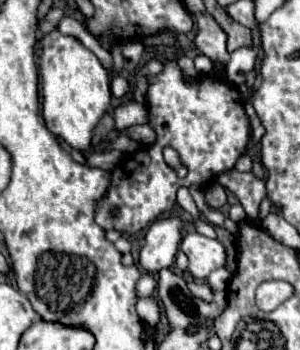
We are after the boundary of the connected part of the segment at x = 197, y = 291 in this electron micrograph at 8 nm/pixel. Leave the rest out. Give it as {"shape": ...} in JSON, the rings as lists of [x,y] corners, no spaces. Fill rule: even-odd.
{"shape":[[[192,283],[192,285],[190,285],[190,291],[192,291],[196,297],[204,299],[204,301],[212,301],[212,299],[214,299],[214,291],[212,291],[212,287],[206,285],[206,283]]]}

